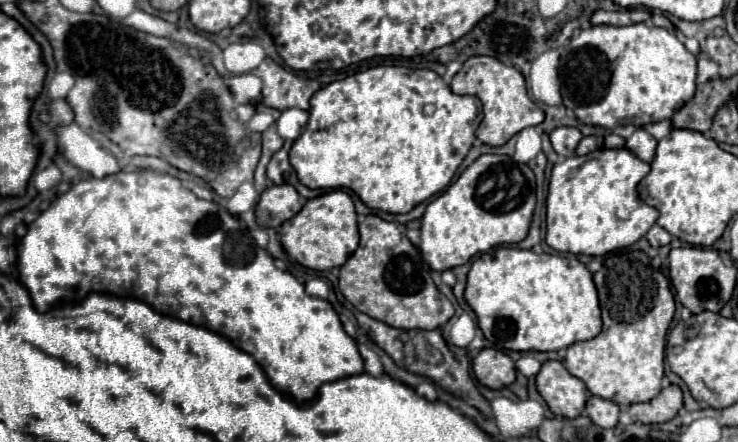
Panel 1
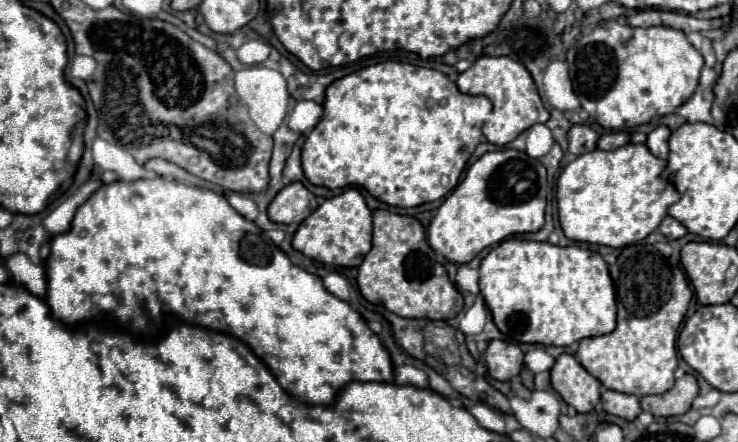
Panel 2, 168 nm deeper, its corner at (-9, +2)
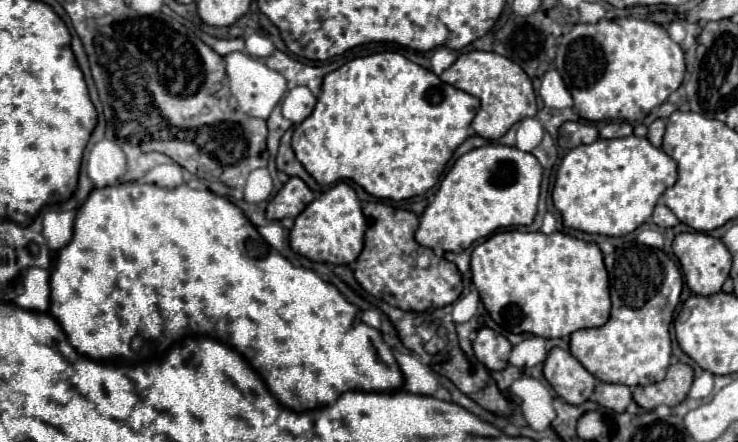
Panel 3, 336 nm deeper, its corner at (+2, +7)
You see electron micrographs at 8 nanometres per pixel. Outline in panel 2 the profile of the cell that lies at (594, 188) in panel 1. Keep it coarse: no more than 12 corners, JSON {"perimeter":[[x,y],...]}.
{"perimeter":[[645,144],[593,150],[557,180],[565,238],[647,238],[679,200]]}

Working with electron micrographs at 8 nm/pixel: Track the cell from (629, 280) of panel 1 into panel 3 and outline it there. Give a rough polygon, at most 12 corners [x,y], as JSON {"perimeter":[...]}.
{"perimeter":[[624,243],[604,257],[608,323],[572,333],[600,381],[666,377],[682,291],[662,251]]}

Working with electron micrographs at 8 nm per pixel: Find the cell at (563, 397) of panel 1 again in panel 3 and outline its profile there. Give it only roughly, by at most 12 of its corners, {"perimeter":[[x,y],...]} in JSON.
{"perimeter":[[554,347],[544,377],[568,403],[594,393],[596,377],[568,351]]}

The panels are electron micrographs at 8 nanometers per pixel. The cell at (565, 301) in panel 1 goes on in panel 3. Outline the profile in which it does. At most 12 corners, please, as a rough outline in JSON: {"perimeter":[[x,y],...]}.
{"perimeter":[[502,231],[472,251],[490,317],[544,339],[610,317],[602,251]]}

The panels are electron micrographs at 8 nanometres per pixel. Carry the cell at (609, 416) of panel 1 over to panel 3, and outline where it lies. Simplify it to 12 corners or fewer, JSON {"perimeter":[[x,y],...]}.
{"perimeter":[[598,381],[592,399],[622,413],[632,401],[628,385]]}

